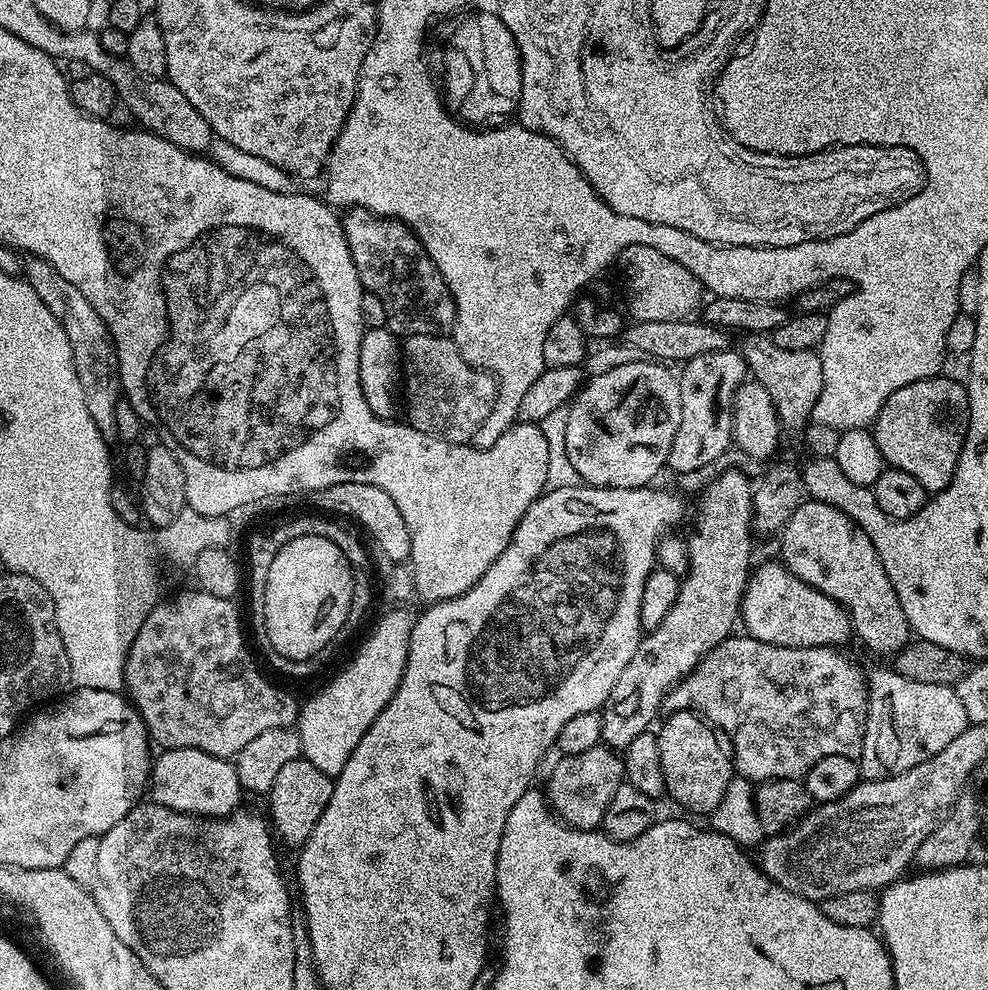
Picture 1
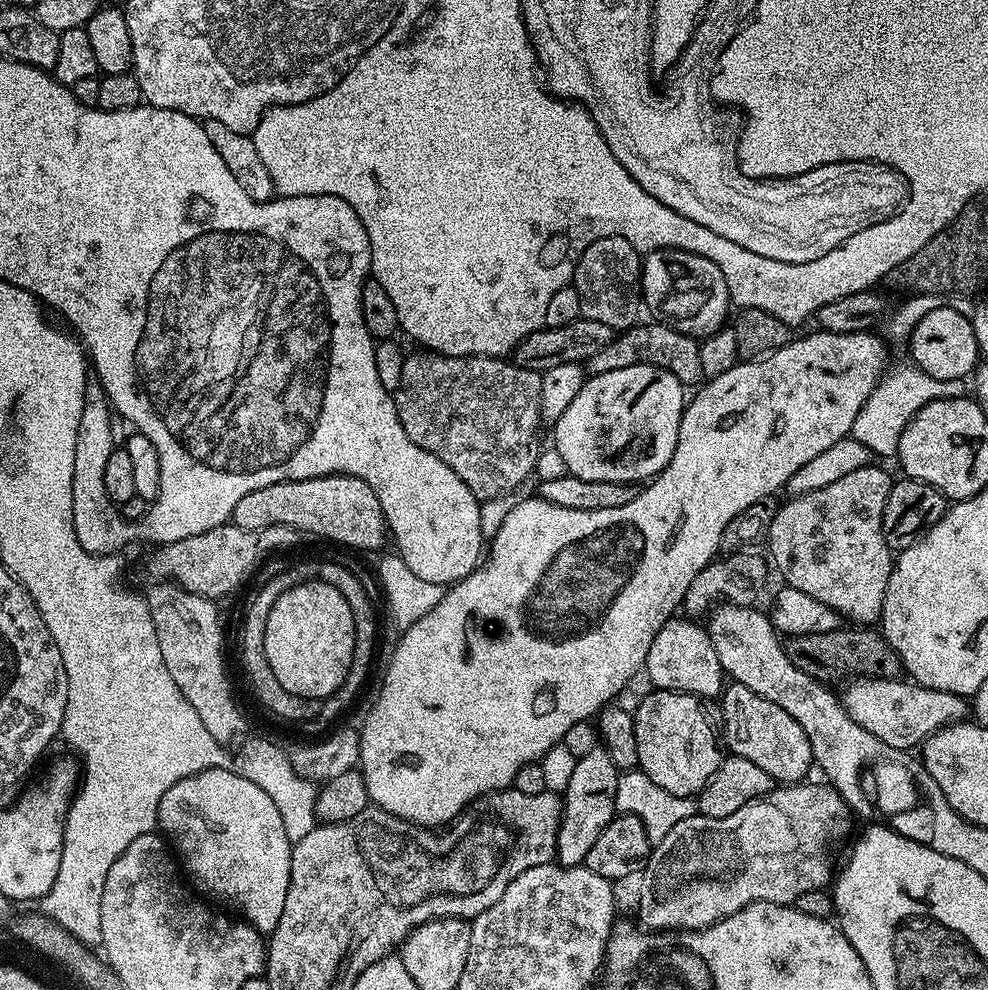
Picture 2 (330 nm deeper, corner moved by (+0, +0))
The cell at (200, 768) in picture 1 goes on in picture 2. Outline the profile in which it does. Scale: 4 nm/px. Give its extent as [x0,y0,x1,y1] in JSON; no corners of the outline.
[156,768,293,934]

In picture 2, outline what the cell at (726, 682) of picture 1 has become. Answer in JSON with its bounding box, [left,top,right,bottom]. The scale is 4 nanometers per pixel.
[842,678,970,750]

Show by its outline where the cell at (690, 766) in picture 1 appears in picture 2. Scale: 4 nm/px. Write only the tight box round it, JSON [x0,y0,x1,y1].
[632,688,726,797]

